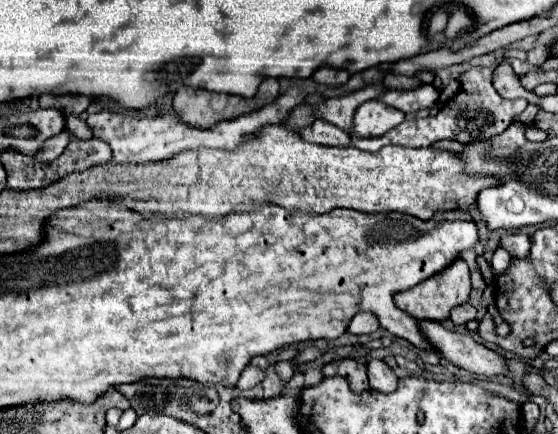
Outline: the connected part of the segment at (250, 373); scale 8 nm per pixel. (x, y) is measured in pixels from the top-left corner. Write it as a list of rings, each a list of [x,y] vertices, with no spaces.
[[[248,364],[244,368],[244,372],[240,374],[240,380],[236,382],[236,388],[238,390],[248,390],[248,388],[254,388],[258,382],[262,382],[266,378],[266,370],[262,368],[256,368],[252,364]]]

